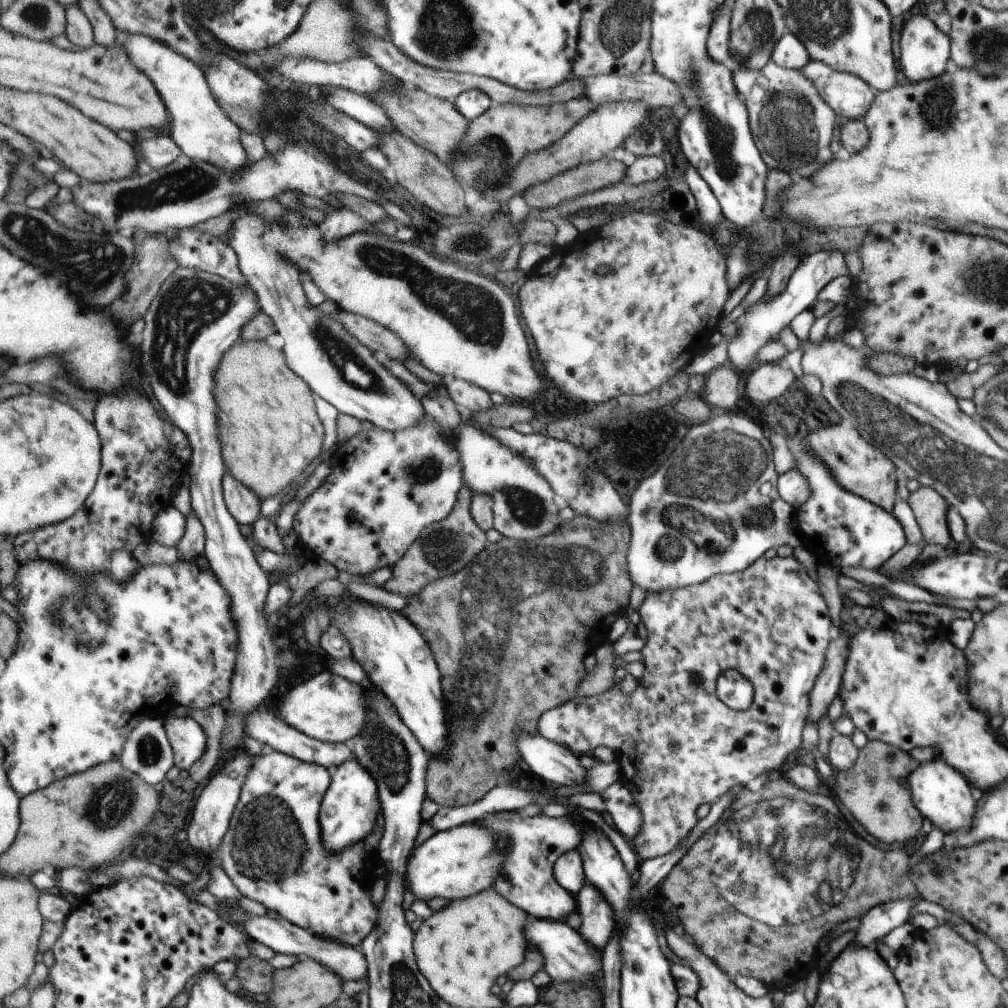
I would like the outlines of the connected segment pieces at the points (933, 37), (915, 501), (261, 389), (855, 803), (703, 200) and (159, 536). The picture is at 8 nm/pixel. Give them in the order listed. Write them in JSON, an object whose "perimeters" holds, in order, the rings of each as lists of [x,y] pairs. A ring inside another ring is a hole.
{"perimeters":[[[[921,14],[909,17],[901,25],[899,35],[899,47],[901,50],[899,66],[901,66],[901,73],[910,83],[931,81],[933,76],[939,76],[945,70],[945,62],[949,58],[950,39],[936,27],[930,17],[927,15],[921,16]]],[[[920,485],[910,492],[906,502],[914,515],[922,541],[945,548],[951,540],[950,534],[947,534],[948,524],[945,524],[947,500],[932,487]]],[[[240,340],[225,354],[217,370],[217,402],[223,408],[221,414],[221,443],[224,444],[226,467],[245,486],[255,490],[255,494],[265,502],[279,493],[295,478],[299,478],[305,468],[323,452],[326,431],[317,414],[313,390],[300,375],[288,366],[284,350],[277,350],[263,340]]],[[[868,740],[859,750],[856,763],[848,770],[836,772],[833,789],[839,803],[879,842],[897,844],[914,840],[921,828],[921,816],[912,804],[908,777],[919,766],[908,753],[888,743]]],[[[687,165],[684,170],[684,178],[693,198],[703,224],[715,226],[723,221],[722,212],[716,196],[711,192],[709,185],[701,178],[694,166]]],[[[174,506],[166,507],[153,522],[151,539],[161,545],[177,548],[185,536],[187,519]]]]}

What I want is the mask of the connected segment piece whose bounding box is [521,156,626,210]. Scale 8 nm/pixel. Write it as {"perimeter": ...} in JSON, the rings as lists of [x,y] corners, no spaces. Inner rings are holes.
{"perimeter":[[[611,156],[600,157],[597,161],[587,162],[586,164],[564,171],[545,183],[538,183],[532,188],[525,190],[521,196],[528,209],[541,210],[549,209],[550,207],[554,208],[555,205],[572,197],[580,196],[583,193],[595,192],[597,189],[603,189],[604,186],[618,183],[619,180],[623,180],[623,174],[626,174],[626,170],[621,162],[611,160]]]}

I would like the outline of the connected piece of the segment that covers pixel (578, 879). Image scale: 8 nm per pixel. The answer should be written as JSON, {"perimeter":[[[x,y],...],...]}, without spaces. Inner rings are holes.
{"perimeter":[[[576,849],[567,850],[556,859],[552,869],[556,883],[573,896],[579,892],[579,888],[584,887],[584,870],[581,870],[582,859],[580,852]]]}

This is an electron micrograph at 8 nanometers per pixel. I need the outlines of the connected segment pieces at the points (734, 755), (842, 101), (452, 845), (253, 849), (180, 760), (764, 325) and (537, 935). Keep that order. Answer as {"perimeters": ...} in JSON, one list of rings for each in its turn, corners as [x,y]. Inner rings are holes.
{"perimeters":[[[[760,557],[743,571],[716,575],[700,584],[681,589],[662,593],[647,593],[638,609],[641,617],[640,622],[645,626],[647,636],[646,644],[640,651],[644,672],[641,678],[637,679],[637,687],[633,690],[633,693],[629,695],[622,694],[614,682],[614,686],[610,690],[598,696],[579,697],[576,695],[572,700],[547,710],[539,716],[535,724],[536,732],[550,742],[567,747],[575,756],[591,754],[592,750],[599,746],[610,748],[613,751],[616,756],[615,762],[620,767],[621,777],[618,779],[618,785],[629,790],[642,817],[640,832],[634,835],[634,840],[630,842],[639,860],[645,861],[646,859],[672,853],[678,845],[683,844],[696,827],[698,819],[695,812],[701,804],[711,804],[723,794],[731,792],[733,788],[745,786],[747,782],[756,777],[773,774],[775,768],[779,768],[783,764],[783,760],[799,748],[801,728],[805,724],[805,718],[808,718],[807,694],[811,694],[812,687],[823,671],[824,655],[830,645],[829,626],[831,626],[827,606],[825,606],[825,602],[821,598],[821,594],[819,594],[818,585],[807,576],[805,570],[794,557],[773,557],[769,560]],[[728,669],[737,670],[737,673],[747,678],[752,683],[752,687],[755,688],[755,700],[748,710],[730,710],[717,699],[716,682],[723,675],[723,672]]],[[[820,61],[809,62],[800,72],[811,80],[820,98],[843,118],[861,119],[876,94],[857,76],[832,70]]],[[[473,823],[435,832],[423,844],[413,846],[413,854],[409,854],[403,874],[403,888],[413,894],[413,900],[423,902],[427,898],[449,901],[482,893],[493,886],[504,863],[503,849],[495,848],[495,842],[496,838],[489,830]]],[[[274,750],[268,755],[257,755],[247,778],[229,832],[221,844],[219,856],[222,869],[232,879],[244,897],[257,900],[269,910],[275,911],[284,920],[310,931],[313,935],[335,938],[351,947],[361,942],[376,927],[379,911],[372,902],[370,887],[376,876],[373,865],[381,863],[376,853],[369,853],[362,843],[349,846],[343,852],[327,852],[321,838],[320,811],[325,794],[332,786],[332,773],[325,766],[317,766],[292,758]]],[[[161,715],[175,752],[175,763],[179,769],[190,771],[191,766],[201,760],[207,751],[207,732],[195,718],[187,716]]],[[[819,251],[811,255],[802,256],[797,268],[791,273],[785,288],[774,298],[769,301],[763,301],[760,298],[753,306],[747,308],[739,318],[742,322],[742,328],[738,337],[728,343],[726,347],[727,362],[733,368],[738,368],[741,372],[751,364],[755,359],[755,353],[766,342],[777,339],[778,332],[783,326],[788,326],[789,322],[802,310],[811,309],[811,306],[817,301],[817,292],[831,282],[833,278],[847,274],[845,263],[843,262],[842,252]]],[[[528,918],[525,922],[524,936],[528,945],[532,945],[543,956],[543,969],[552,980],[573,982],[579,986],[581,982],[597,982],[603,973],[603,956],[591,943],[587,943],[577,931],[572,930],[562,920],[545,918]]]]}

